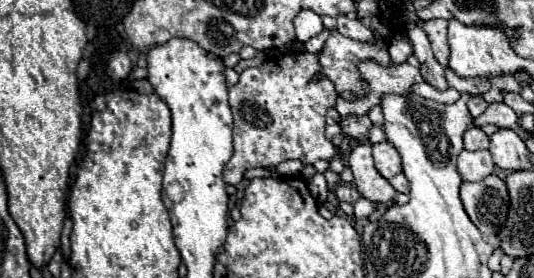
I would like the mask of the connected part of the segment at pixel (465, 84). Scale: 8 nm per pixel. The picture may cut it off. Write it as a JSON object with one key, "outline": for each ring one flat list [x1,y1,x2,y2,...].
{"outline":[[445,68,445,78,447,84,456,88,461,94,483,94,491,88,491,82,487,78,459,78,451,68]]}

